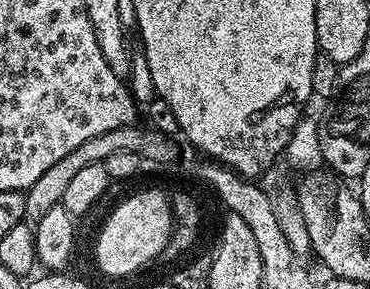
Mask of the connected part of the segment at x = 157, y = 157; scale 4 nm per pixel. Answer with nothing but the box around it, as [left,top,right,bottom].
[25,124,179,223]

